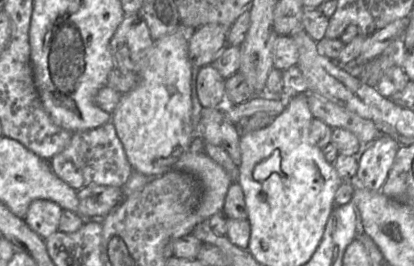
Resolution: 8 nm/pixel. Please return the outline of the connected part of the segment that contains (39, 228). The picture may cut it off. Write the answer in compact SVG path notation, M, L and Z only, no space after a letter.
M36 199L31 202L24 220L44 240L59 230L63 209L55 202Z

